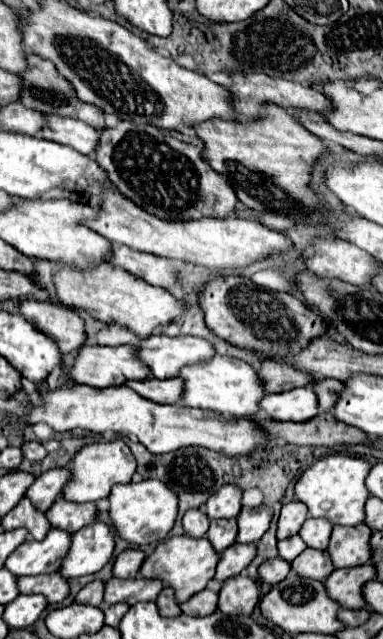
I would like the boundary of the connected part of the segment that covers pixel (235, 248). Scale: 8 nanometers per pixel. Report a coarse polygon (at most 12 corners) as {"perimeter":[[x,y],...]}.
{"perimeter":[[116,188],[88,226],[140,252],[240,268],[292,248],[260,222],[166,222]]}

